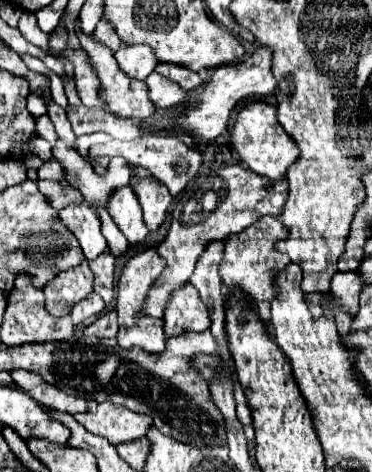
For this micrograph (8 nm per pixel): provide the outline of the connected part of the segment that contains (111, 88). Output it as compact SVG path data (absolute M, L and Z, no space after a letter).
M77 30L79 34L79 42L83 46L83 50L87 52L87 58L93 62L93 68L95 68L95 74L99 78L99 100L103 102L103 110L117 116L117 118L127 118L127 120L141 120L141 118L147 118L155 112L155 106L149 102L147 98L147 86L145 82L139 82L139 80L131 80L127 78L119 68L117 68L117 62L113 58L113 52L97 42L93 42L93 38L85 38L81 36L81 32Z

